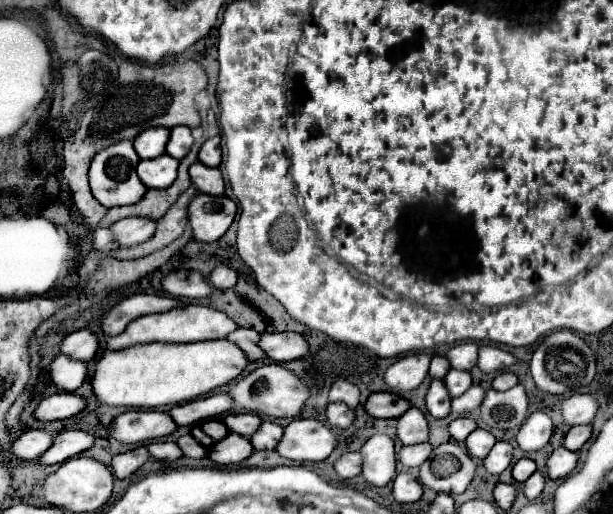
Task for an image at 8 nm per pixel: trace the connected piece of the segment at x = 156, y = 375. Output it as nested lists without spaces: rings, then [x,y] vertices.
[[[226,339],[200,343],[148,343],[126,347],[124,351],[104,351],[90,375],[92,393],[98,401],[114,407],[152,409],[176,405],[206,395],[236,379],[248,359],[240,347]]]

